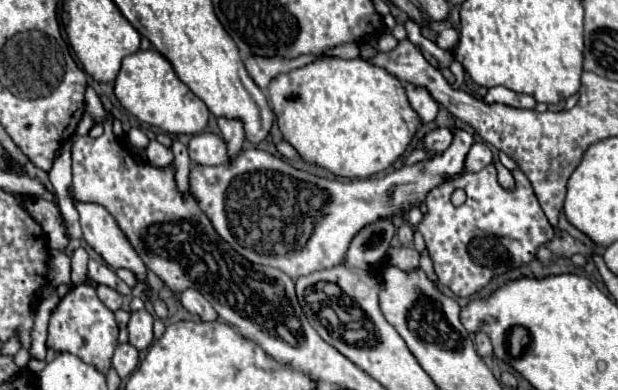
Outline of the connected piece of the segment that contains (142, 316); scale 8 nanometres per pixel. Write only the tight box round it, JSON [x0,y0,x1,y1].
[128,309,152,351]

